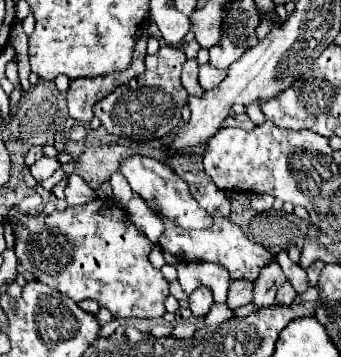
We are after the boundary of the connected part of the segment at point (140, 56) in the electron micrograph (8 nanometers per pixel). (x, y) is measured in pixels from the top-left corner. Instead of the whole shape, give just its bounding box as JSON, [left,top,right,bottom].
[67,30,147,124]

